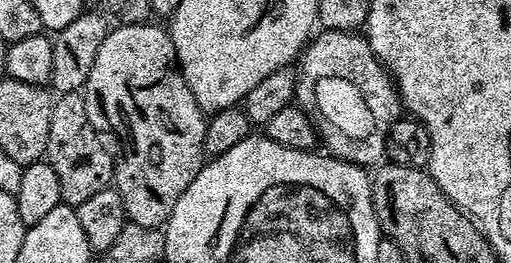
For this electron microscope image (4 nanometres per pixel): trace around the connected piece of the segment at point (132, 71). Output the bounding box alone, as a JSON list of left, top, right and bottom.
[81,21,207,228]

